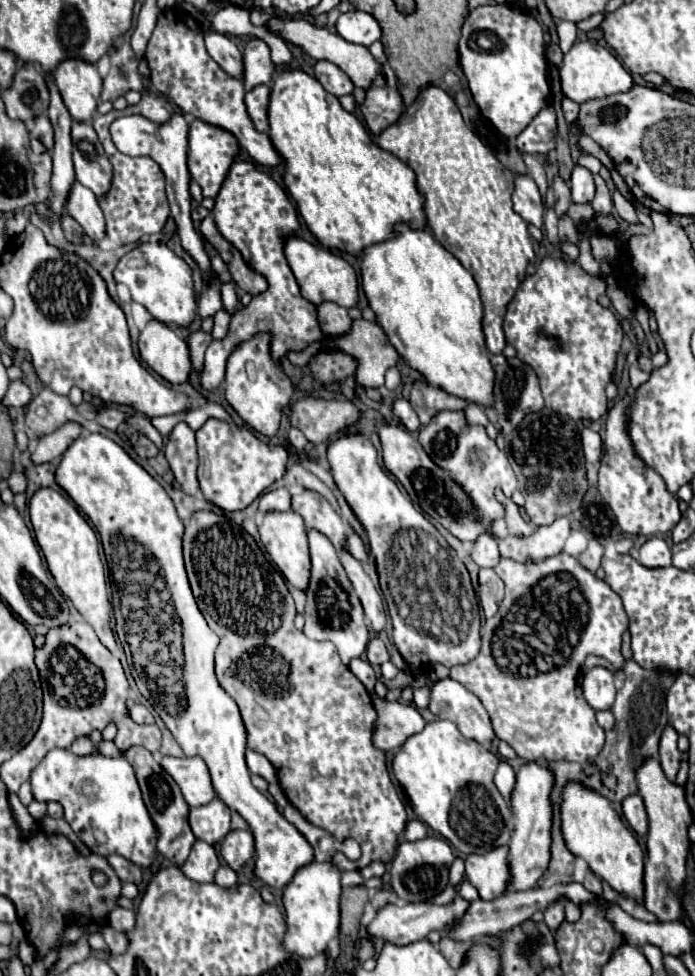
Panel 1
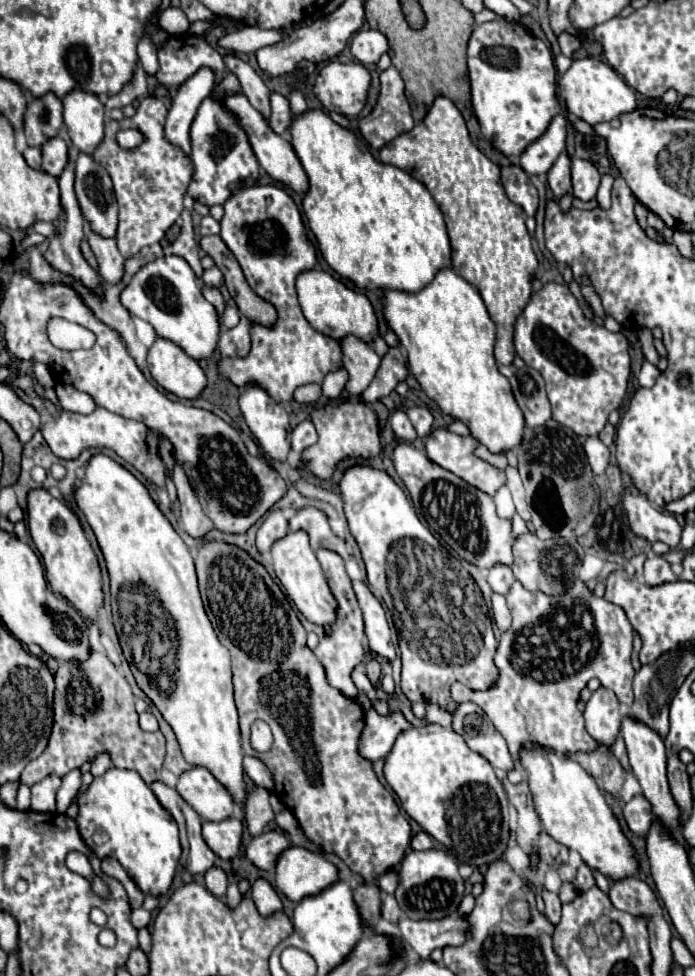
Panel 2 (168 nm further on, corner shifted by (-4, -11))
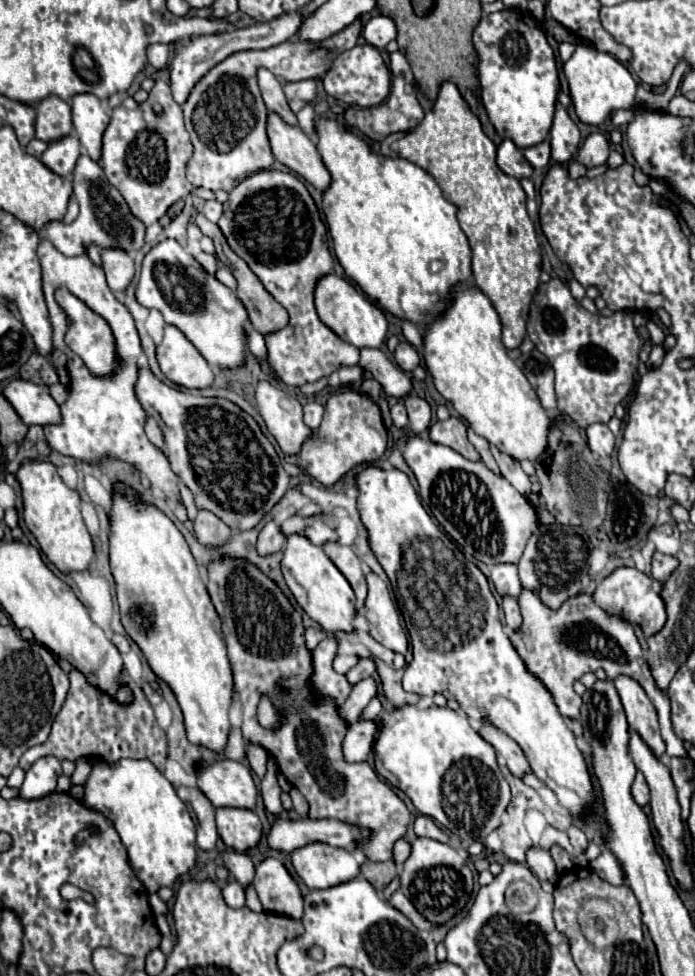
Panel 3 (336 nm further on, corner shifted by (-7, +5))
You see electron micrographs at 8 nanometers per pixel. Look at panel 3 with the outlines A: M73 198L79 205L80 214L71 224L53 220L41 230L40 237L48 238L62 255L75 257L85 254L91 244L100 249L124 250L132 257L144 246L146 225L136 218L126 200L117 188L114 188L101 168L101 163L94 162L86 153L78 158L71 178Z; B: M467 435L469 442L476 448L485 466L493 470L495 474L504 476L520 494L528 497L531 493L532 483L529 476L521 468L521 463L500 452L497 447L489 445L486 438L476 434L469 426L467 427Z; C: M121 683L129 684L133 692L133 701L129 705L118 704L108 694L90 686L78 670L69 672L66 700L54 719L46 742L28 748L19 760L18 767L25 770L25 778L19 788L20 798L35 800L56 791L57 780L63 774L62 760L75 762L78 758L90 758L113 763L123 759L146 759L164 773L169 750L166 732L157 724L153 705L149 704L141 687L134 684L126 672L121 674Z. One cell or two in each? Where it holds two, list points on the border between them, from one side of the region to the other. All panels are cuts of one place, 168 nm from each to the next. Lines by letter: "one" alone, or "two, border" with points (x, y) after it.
A: one
B: two, border (491, 445), (490, 450), (500, 474)
C: two, border (60, 761), (54, 755), (44, 755), (25, 771)

